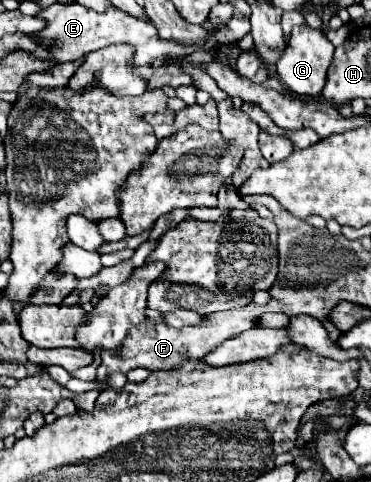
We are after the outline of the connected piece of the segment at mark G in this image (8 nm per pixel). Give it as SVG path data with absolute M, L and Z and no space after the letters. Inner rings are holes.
M307 25L293 29L289 35L287 49L277 63L277 73L281 77L281 83L285 83L287 89L299 97L317 99L325 85L325 75L327 75L327 67L331 65L331 59L333 59L333 49L335 47L331 45L331 41L325 37L323 31L311 29Z

